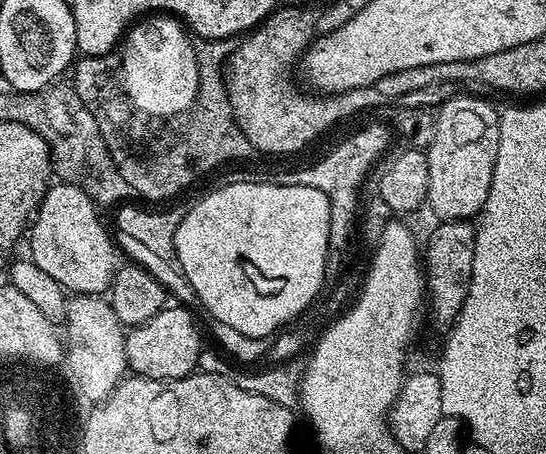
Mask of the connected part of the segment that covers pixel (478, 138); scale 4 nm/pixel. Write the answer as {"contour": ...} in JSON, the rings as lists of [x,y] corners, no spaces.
{"contour":[[[460,94],[441,105],[436,113],[437,125],[435,138],[431,138],[425,152],[427,170],[429,171],[428,207],[433,207],[438,221],[468,220],[472,221],[480,213],[487,202],[487,194],[491,194],[491,178],[495,170],[495,162],[499,154],[499,126],[501,118],[498,109],[493,109],[477,94]]]}

